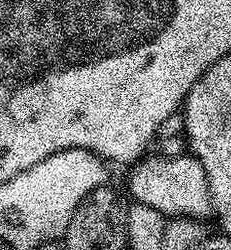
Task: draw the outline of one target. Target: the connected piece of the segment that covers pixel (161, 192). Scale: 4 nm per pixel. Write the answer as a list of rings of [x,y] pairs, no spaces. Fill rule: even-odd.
[[[191,155],[185,157],[145,156],[127,170],[128,189],[132,192],[131,200],[138,205],[154,207],[166,219],[170,217],[191,217],[208,219],[213,216],[210,183],[202,163]]]

